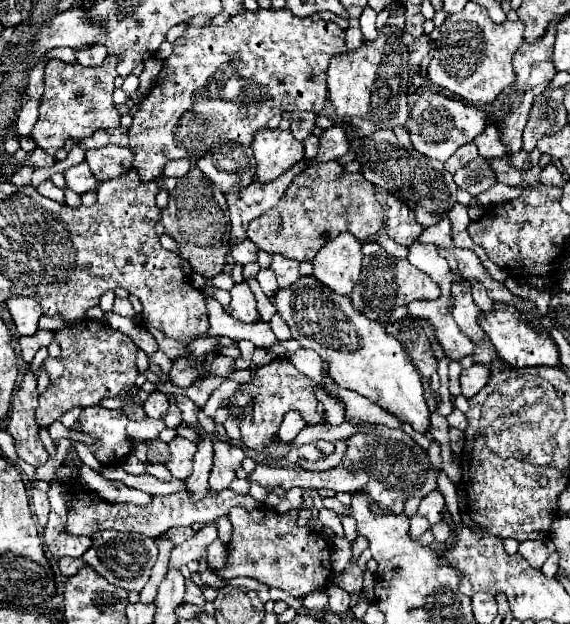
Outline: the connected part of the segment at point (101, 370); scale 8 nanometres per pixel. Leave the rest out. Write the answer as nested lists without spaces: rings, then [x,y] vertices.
[[[86,319],[82,323],[74,323],[74,325],[64,327],[62,331],[56,333],[56,337],[58,337],[58,343],[62,347],[62,359],[64,359],[66,369],[64,369],[62,377],[56,383],[50,383],[48,389],[40,395],[40,405],[36,409],[36,423],[38,423],[40,429],[48,429],[54,421],[58,421],[66,411],[70,411],[74,407],[100,405],[102,399],[116,397],[116,395],[122,395],[122,393],[130,391],[134,387],[136,375],[138,375],[138,371],[136,371],[136,353],[138,353],[138,347],[134,345],[134,341],[130,337],[126,337],[120,331],[110,329],[104,323]]]

